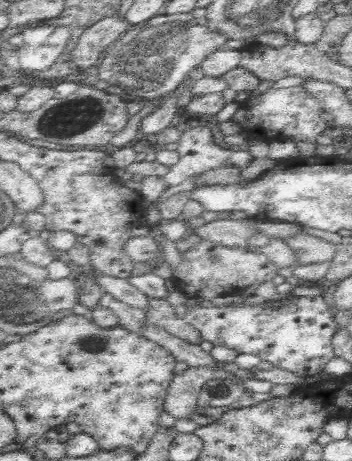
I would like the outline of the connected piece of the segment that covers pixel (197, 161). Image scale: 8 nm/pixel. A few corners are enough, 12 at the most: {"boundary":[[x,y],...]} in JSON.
{"boundary":[[208,126],[182,130],[166,189],[218,166],[250,165],[250,152],[212,142]]}

